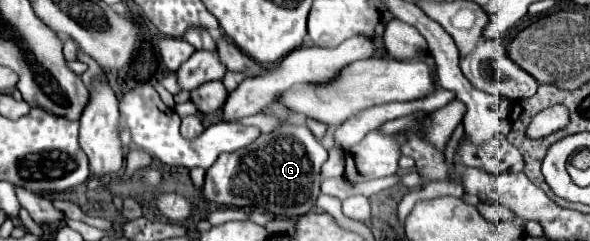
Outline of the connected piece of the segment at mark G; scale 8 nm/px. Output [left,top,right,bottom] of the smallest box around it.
[202,103,328,219]

